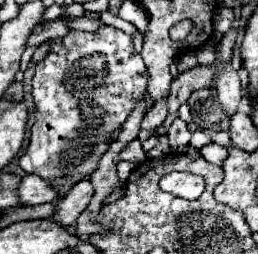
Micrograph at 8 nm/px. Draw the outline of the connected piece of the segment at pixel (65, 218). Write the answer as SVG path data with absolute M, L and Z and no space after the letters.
M80 180L74 188L70 188L70 192L66 192L66 196L62 196L62 200L56 202L56 210L50 220L60 222L60 226L74 224L76 218L86 210L92 194L92 184L88 180Z

